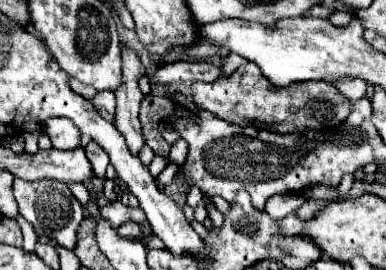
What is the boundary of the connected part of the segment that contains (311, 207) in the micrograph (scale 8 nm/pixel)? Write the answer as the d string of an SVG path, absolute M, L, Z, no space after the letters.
M307 200L301 208L295 210L295 216L299 218L311 218L315 212L319 212L321 208L325 206L325 202L313 202L313 200Z

